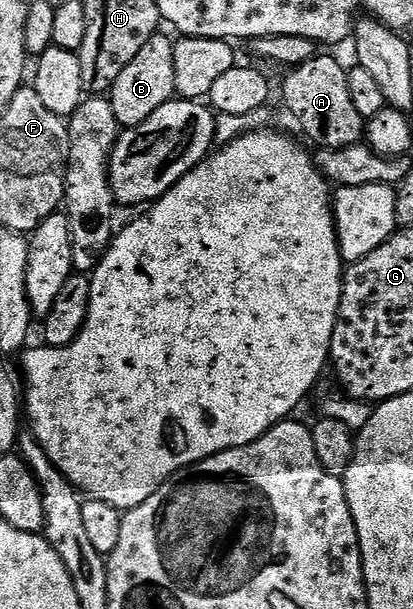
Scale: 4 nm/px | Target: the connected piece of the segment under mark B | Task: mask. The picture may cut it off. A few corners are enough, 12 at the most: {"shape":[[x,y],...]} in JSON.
{"shape":[[153,35],[108,93],[119,128],[175,98],[174,44]]}

